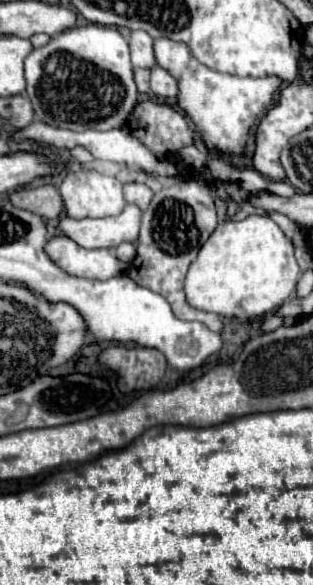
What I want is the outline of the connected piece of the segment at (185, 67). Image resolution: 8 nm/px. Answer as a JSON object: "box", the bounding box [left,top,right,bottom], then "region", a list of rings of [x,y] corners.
{"box":[153,38,281,154],"region":[[[157,38],[153,42],[157,64],[171,70],[179,82],[177,106],[185,110],[197,128],[203,132],[207,148],[217,148],[225,154],[241,154],[249,128],[257,122],[259,114],[273,106],[275,94],[281,86],[279,78],[239,78],[233,74],[221,74],[207,68],[193,58],[191,50],[183,42],[169,38]]]}

